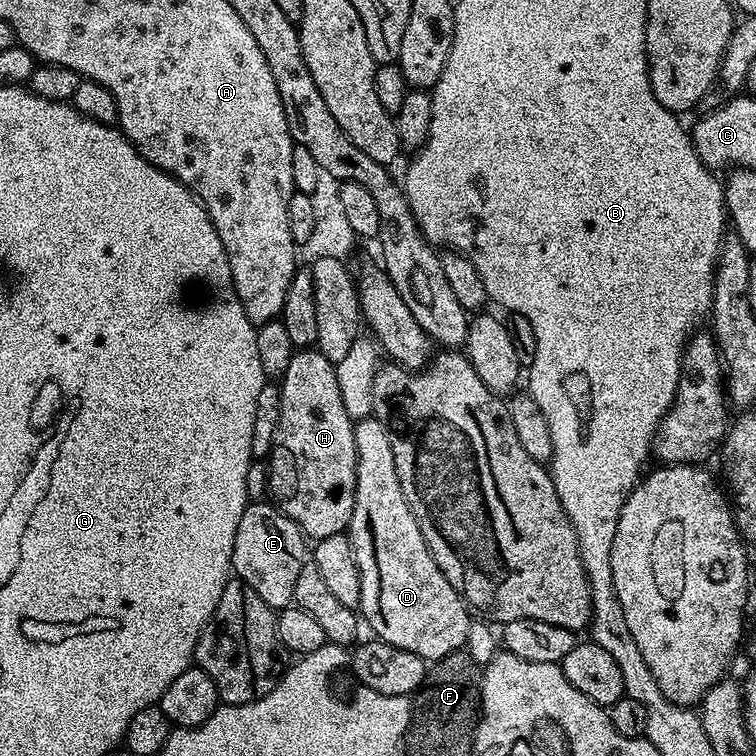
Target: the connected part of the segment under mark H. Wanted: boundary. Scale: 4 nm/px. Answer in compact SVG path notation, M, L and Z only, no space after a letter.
M315 347L296 350L278 383L280 413L272 452L266 457L267 491L276 507L304 531L305 537L317 541L330 534L344 532L352 517L356 497L356 429L353 413L346 410L344 395L342 390L338 390L336 365Z

